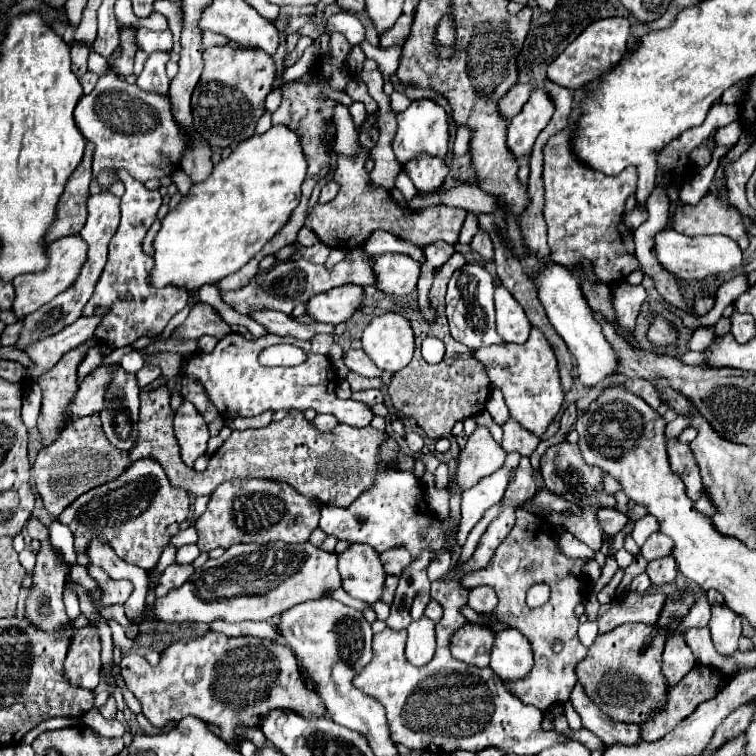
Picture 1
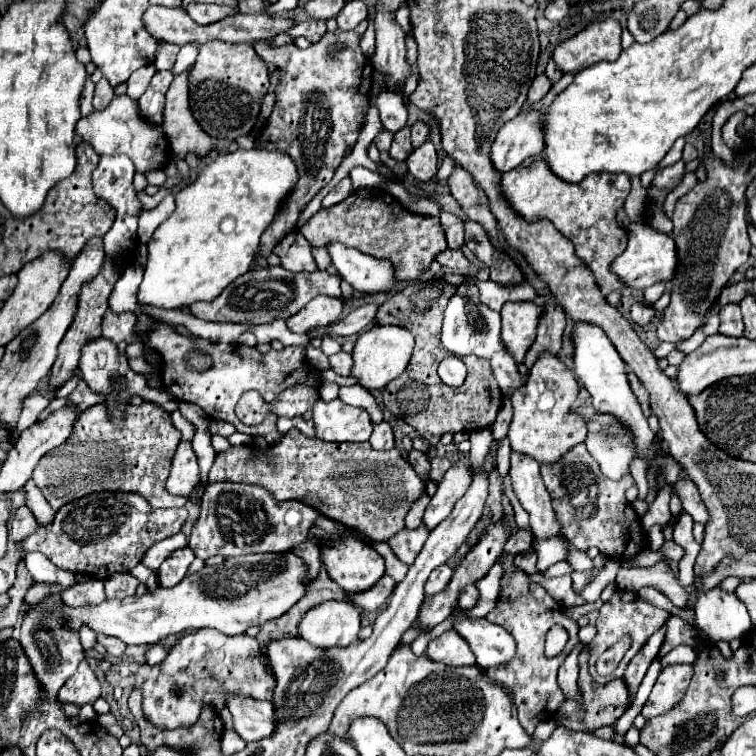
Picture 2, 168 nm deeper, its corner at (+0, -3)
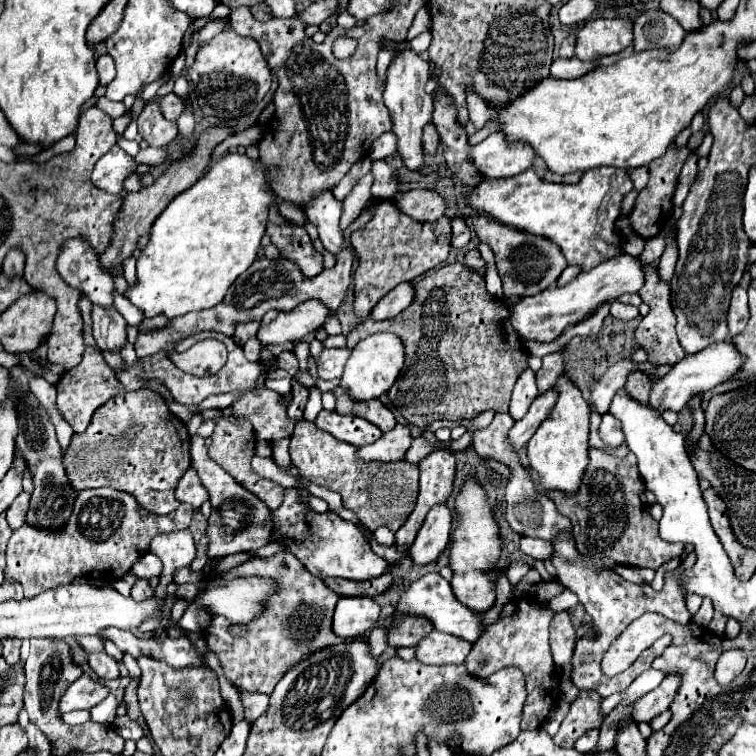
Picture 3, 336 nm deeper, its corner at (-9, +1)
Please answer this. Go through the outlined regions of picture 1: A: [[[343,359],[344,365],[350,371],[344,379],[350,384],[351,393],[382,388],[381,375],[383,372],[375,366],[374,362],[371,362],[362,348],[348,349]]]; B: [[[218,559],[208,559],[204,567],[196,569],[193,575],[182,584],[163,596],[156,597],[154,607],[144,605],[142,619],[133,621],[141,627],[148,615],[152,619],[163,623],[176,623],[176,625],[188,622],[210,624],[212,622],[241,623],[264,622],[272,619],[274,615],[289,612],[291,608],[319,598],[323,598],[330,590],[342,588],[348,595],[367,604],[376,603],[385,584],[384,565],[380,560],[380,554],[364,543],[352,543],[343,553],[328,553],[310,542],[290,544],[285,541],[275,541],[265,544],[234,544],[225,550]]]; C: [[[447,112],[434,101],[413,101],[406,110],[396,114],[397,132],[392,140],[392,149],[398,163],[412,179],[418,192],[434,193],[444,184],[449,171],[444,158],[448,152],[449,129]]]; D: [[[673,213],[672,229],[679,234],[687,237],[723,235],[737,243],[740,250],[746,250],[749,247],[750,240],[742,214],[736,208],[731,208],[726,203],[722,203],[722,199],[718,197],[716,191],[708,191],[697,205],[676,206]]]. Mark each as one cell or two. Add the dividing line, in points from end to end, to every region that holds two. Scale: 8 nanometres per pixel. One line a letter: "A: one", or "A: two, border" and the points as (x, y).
A: two, border (350, 371), (352, 370), (366, 377), (380, 377)
B: two, border (337, 553), (337, 570), (341, 587)
C: two, border (442, 160), (438, 156), (423, 151), (402, 166)
D: one

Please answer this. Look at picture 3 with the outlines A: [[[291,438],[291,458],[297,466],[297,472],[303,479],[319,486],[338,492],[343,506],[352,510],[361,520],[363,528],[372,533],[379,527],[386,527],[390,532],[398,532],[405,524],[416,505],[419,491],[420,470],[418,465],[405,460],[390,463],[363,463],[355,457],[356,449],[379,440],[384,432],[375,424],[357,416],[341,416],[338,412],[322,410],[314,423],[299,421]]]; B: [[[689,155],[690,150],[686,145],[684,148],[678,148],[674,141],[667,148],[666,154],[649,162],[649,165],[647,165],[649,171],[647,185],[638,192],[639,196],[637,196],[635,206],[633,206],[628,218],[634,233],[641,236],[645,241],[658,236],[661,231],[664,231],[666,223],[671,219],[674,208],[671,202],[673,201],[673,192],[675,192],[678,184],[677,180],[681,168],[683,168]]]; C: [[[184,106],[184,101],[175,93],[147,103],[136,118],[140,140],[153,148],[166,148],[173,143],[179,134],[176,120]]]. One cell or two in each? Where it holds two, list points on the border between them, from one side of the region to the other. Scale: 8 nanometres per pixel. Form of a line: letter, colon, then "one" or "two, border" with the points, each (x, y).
A: two, border (313, 424), (338, 439), (351, 443), (356, 448)
B: one
C: two, border (158, 101), (160, 112), (166, 118), (175, 121)

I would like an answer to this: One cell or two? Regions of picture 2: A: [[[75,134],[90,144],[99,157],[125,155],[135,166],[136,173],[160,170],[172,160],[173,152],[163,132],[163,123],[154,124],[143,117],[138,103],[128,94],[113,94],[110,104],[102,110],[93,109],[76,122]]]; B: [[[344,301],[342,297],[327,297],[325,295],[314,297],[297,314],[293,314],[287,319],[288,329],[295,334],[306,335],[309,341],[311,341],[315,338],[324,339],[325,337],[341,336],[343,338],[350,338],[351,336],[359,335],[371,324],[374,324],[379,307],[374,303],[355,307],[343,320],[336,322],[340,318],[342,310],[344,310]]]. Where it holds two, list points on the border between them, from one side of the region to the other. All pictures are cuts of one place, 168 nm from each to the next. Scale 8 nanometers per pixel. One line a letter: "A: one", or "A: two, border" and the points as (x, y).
A: one
B: two, border (335, 322), (317, 325), (314, 328), (310, 328), (305, 334)

